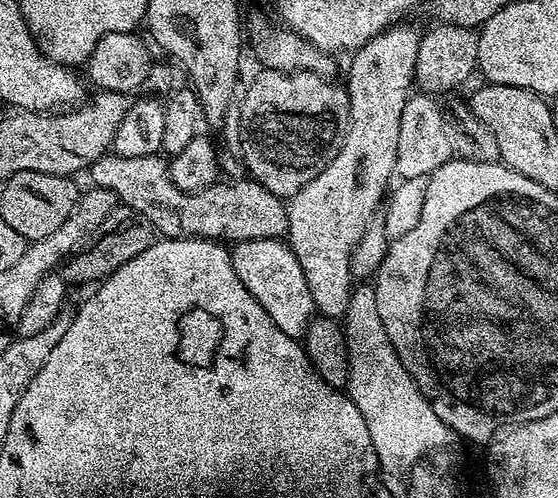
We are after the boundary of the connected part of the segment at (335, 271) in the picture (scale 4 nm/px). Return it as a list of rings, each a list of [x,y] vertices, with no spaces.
[[[395,25],[383,31],[353,52],[354,60],[351,61],[350,72],[344,80],[345,89],[350,95],[350,123],[346,127],[344,145],[340,145],[340,153],[332,157],[332,161],[323,171],[316,173],[316,177],[312,177],[312,181],[308,181],[304,189],[288,199],[288,242],[294,250],[296,261],[300,261],[300,269],[304,269],[304,281],[308,281],[315,312],[327,319],[341,320],[346,314],[352,290],[350,258],[363,233],[371,226],[370,218],[373,217],[374,210],[377,207],[379,210],[383,204],[384,194],[391,186],[390,178],[395,178],[396,175],[396,141],[400,141],[400,113],[404,113],[404,105],[412,94],[420,38],[419,28],[402,26]]]

